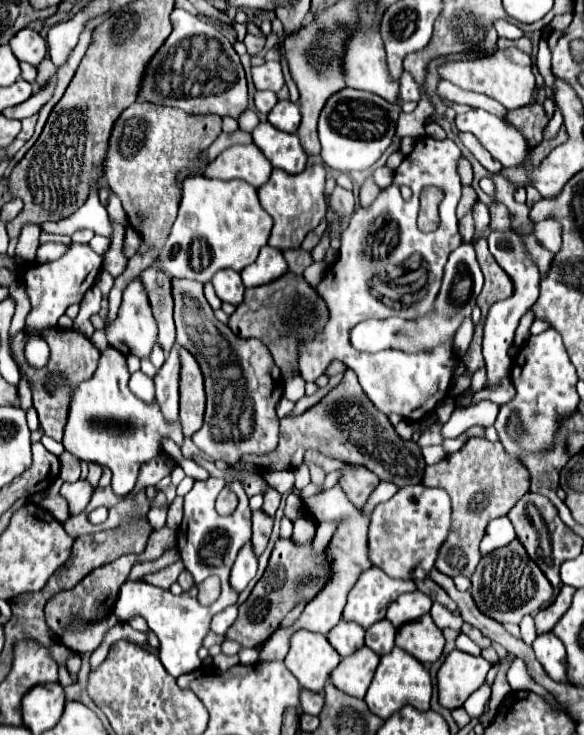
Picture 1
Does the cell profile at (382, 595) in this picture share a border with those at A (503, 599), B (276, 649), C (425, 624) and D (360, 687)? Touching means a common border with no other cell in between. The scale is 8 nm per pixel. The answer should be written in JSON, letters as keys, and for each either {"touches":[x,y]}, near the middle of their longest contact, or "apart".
{"A":"apart","B":{"touches":[351,589]},"C":"apart","D":"apart"}

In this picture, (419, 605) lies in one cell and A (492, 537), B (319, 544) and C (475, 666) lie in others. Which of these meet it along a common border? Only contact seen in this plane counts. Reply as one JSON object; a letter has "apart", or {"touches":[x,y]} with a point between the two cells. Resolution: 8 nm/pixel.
{"A":"apart","B":"apart","C":"apart"}

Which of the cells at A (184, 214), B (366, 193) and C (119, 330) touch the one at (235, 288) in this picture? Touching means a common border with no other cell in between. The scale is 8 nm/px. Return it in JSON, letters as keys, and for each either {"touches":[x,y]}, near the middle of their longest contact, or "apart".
{"A":{"touches":[223,269]},"B":"apart","C":"apart"}

